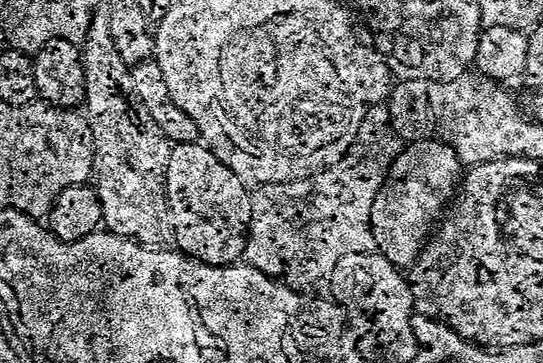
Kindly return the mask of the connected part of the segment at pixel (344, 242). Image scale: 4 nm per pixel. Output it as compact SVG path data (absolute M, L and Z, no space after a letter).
M381 105L359 120L347 153L334 169L298 183L268 183L255 188L251 192L252 224L248 234L250 262L273 273L309 271L316 275L319 271L330 273L346 253L369 250L373 246L372 210L378 189L382 189L405 145L390 123L387 106Z

